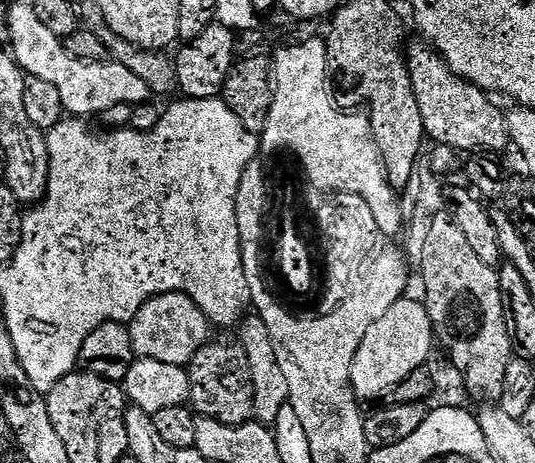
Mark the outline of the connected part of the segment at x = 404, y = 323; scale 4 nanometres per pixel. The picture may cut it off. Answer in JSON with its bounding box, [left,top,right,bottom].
[351,298,433,401]

